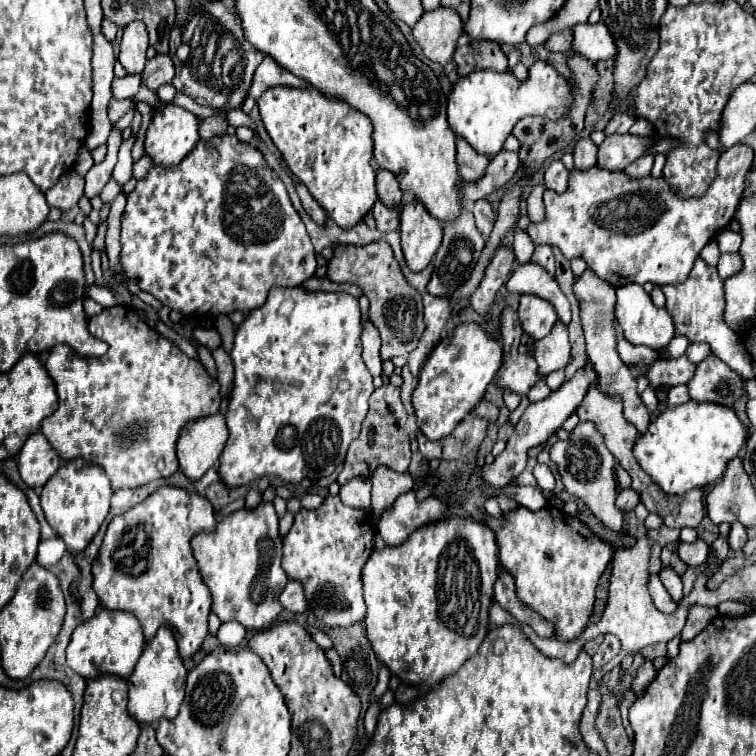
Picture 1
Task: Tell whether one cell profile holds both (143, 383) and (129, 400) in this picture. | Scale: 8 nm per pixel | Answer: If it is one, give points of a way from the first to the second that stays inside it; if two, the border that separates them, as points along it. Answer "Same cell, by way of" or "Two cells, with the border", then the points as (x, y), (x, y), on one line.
Same cell, by way of (135, 393)

